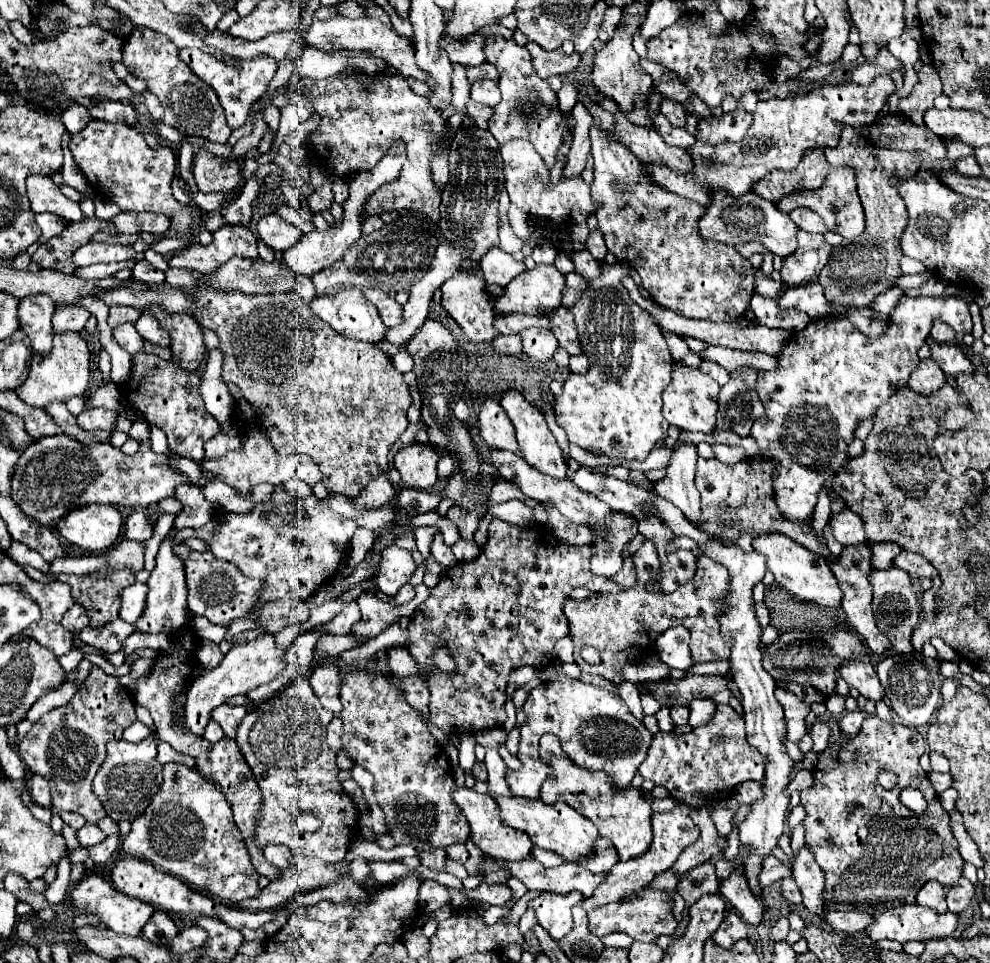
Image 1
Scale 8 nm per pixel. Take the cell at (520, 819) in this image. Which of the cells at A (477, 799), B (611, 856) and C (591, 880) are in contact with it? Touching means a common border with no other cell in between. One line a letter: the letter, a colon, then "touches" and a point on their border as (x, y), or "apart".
A: touches (511, 825)
B: touches (592, 854)
C: touches (570, 862)

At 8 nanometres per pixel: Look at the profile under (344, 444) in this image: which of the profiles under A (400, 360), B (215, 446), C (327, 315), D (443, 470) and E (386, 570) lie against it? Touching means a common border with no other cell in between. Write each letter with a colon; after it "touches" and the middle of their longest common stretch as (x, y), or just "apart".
A: touches (396, 368)
B: apart
C: touches (334, 328)
D: apart
E: apart

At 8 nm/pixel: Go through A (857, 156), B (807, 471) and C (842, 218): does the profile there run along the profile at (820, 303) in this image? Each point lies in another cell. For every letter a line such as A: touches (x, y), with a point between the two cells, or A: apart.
A: touches (824, 294)
B: touches (820, 317)
C: apart

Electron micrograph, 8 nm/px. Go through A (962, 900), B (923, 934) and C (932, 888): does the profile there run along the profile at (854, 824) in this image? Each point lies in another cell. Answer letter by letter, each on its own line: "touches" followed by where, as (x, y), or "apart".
A: touches (956, 882)
B: touches (894, 907)
C: touches (928, 881)

